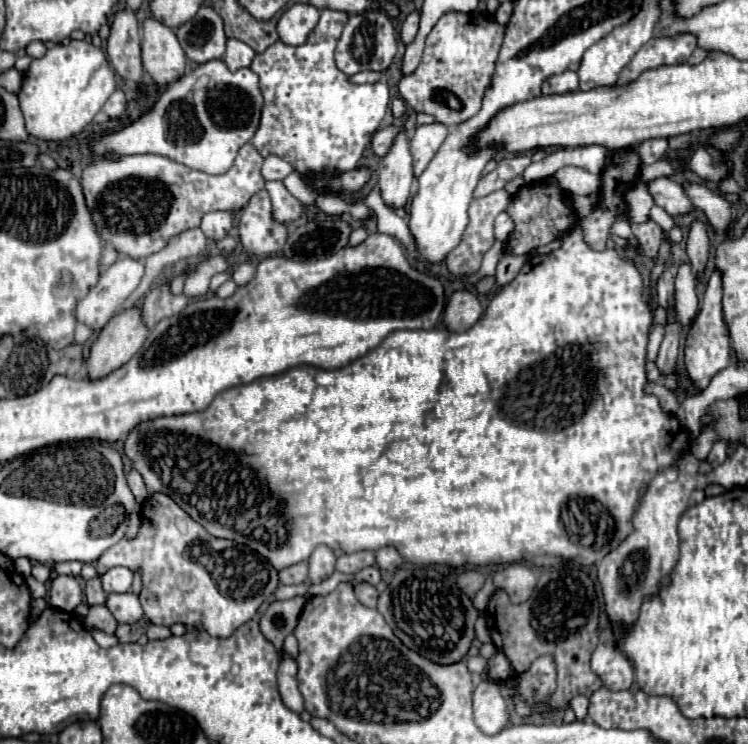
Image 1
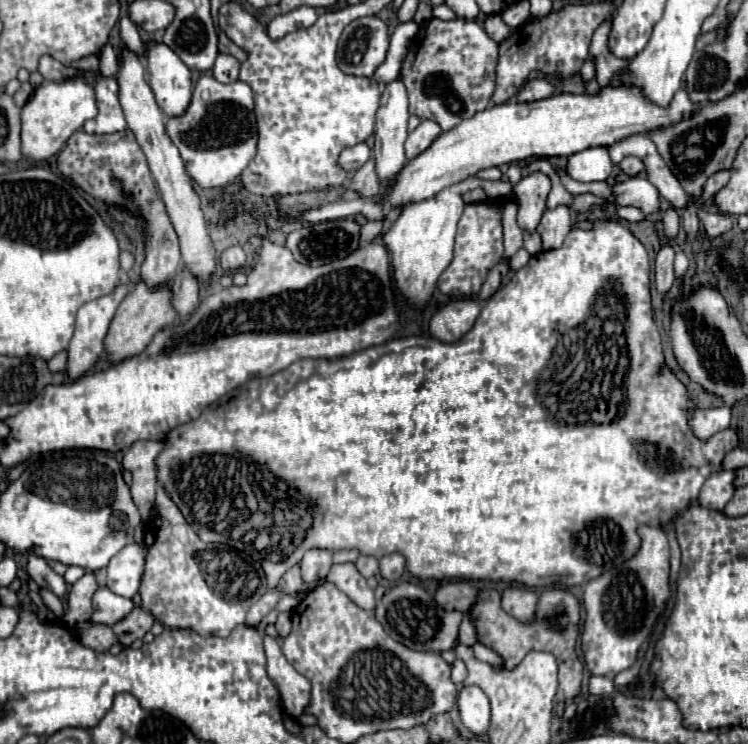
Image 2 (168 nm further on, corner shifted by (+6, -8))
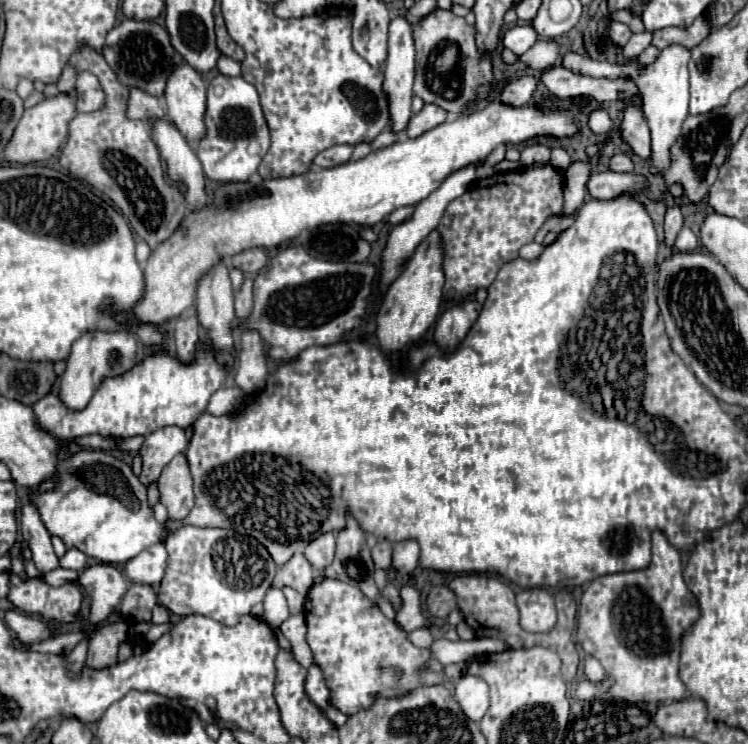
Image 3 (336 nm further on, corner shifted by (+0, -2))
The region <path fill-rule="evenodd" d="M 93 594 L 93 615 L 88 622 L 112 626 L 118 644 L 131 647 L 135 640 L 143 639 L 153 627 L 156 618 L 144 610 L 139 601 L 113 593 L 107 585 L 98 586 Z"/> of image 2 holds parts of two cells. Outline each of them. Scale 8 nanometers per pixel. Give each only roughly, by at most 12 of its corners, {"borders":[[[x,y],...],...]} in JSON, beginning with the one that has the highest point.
{"borders":[[[99,585],[88,622],[113,627],[136,600]],[[139,601],[112,627],[118,644],[143,639],[156,618]]]}

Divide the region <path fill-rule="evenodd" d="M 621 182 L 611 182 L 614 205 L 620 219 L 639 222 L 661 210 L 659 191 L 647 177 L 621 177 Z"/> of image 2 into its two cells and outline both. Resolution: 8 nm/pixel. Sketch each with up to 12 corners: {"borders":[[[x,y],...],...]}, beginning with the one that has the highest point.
{"borders":[[[647,177],[611,182],[614,205],[645,216],[661,210],[659,191]],[[616,205],[620,219],[639,222],[646,217],[637,207]]]}

